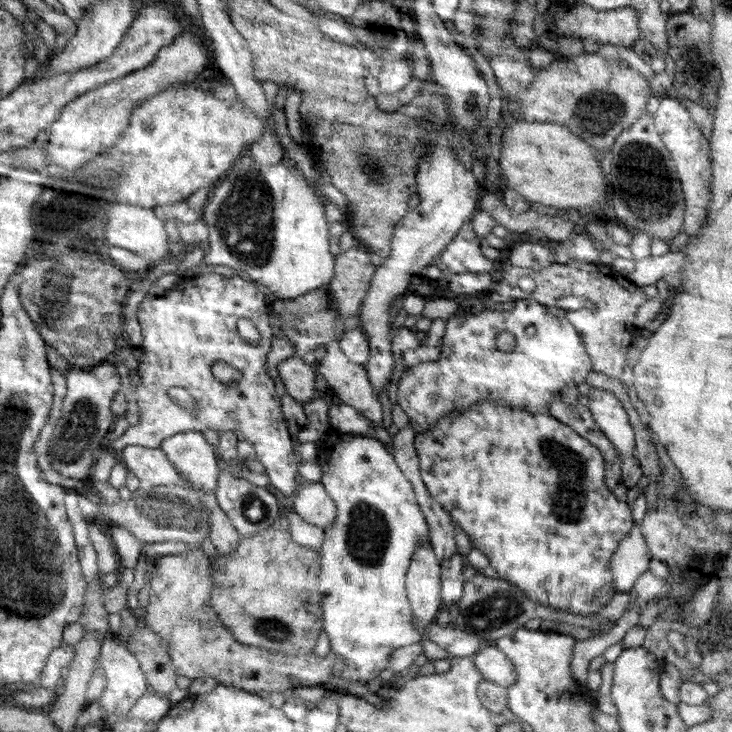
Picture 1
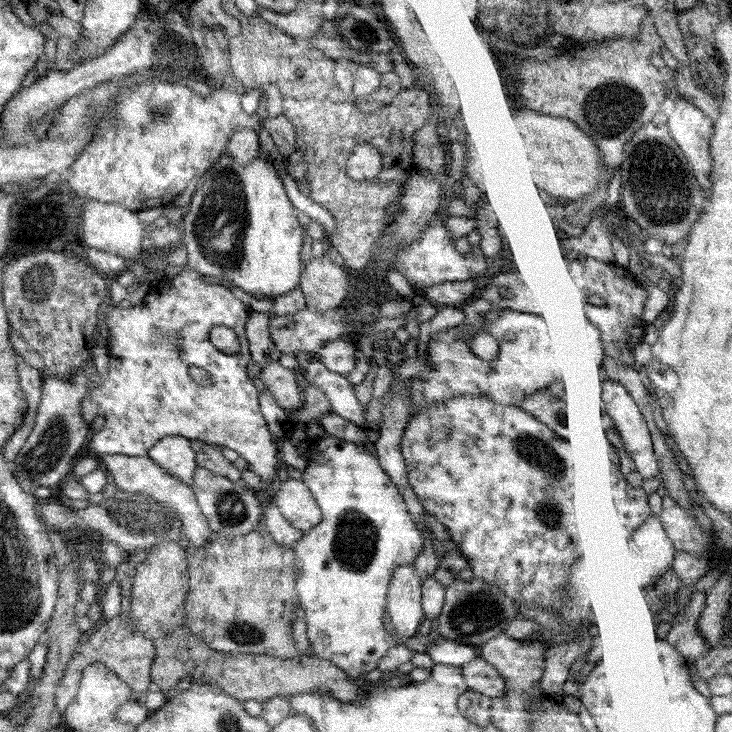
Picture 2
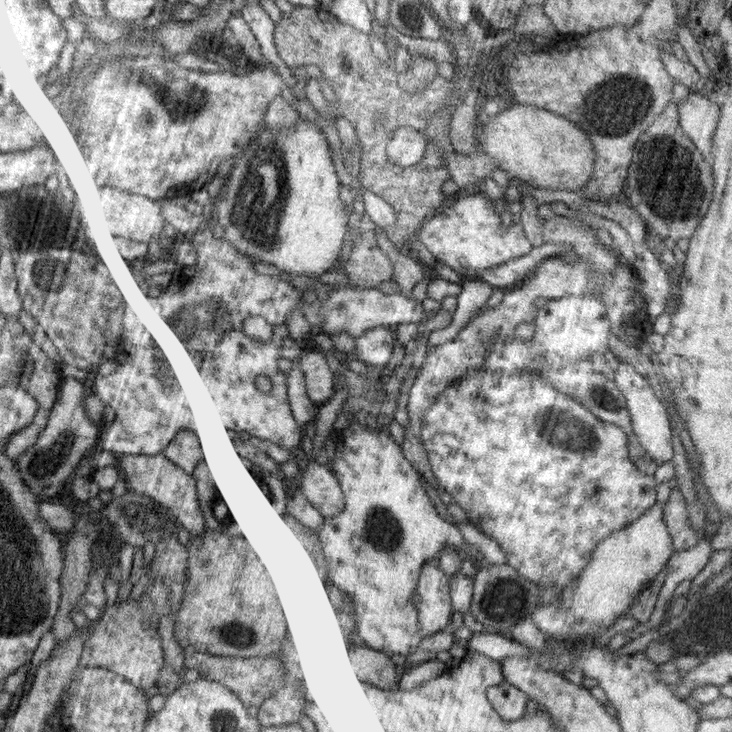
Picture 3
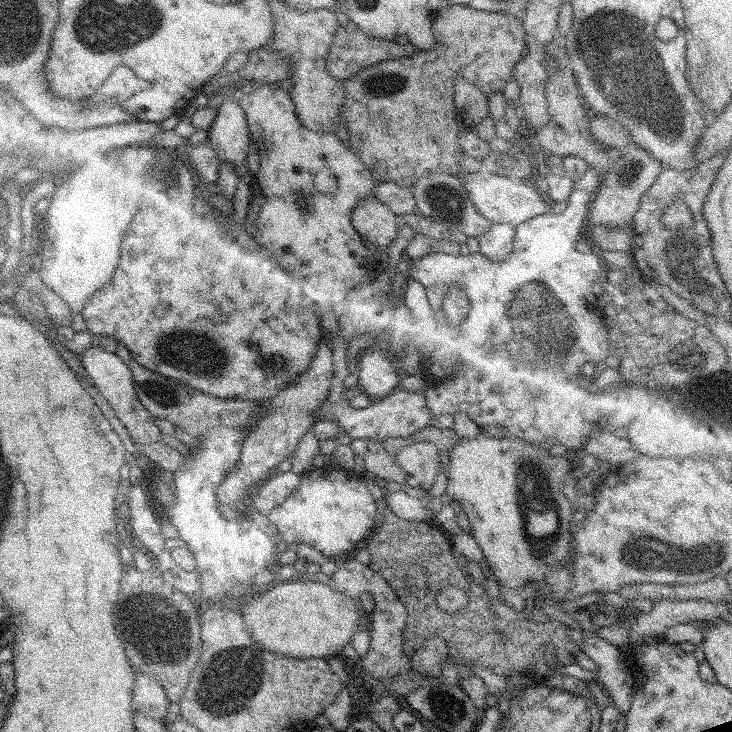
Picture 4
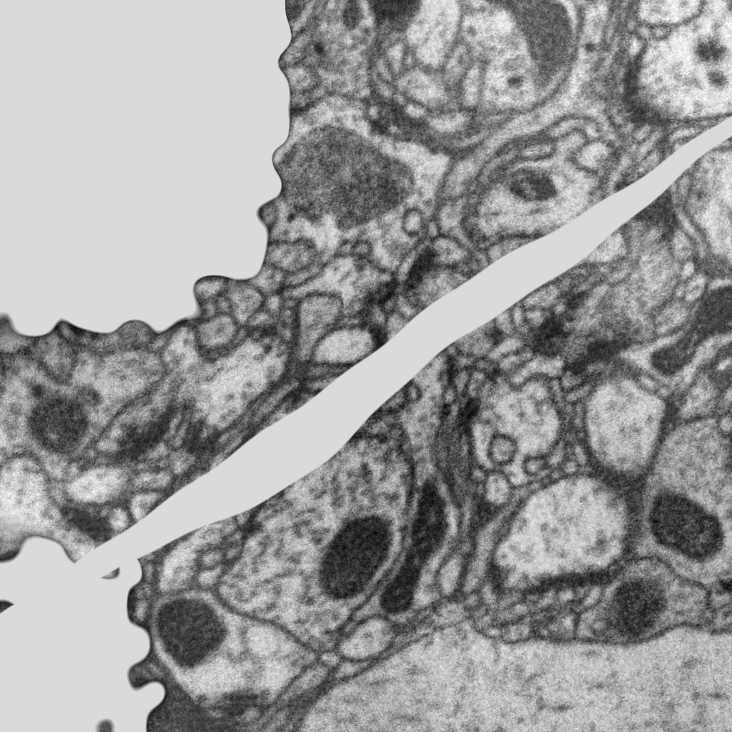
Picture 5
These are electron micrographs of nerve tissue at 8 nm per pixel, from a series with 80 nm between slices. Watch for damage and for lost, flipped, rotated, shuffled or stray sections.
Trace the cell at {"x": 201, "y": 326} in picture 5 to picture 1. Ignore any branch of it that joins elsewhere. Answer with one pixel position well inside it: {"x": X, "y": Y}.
{"x": 312, "y": 502}

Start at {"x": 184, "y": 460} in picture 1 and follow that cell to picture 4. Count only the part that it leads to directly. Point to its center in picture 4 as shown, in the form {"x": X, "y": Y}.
{"x": 496, "y": 245}

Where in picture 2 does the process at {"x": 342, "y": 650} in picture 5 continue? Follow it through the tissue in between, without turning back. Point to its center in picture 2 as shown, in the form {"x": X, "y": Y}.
{"x": 631, "y": 426}

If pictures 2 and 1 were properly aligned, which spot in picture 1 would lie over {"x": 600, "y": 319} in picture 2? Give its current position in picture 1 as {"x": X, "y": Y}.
{"x": 586, "y": 323}

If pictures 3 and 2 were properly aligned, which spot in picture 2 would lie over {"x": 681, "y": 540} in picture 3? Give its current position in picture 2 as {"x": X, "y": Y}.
{"x": 682, "y": 544}

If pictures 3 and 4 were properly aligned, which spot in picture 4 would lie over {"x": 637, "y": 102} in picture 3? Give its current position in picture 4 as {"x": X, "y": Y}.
{"x": 213, "y": 691}

